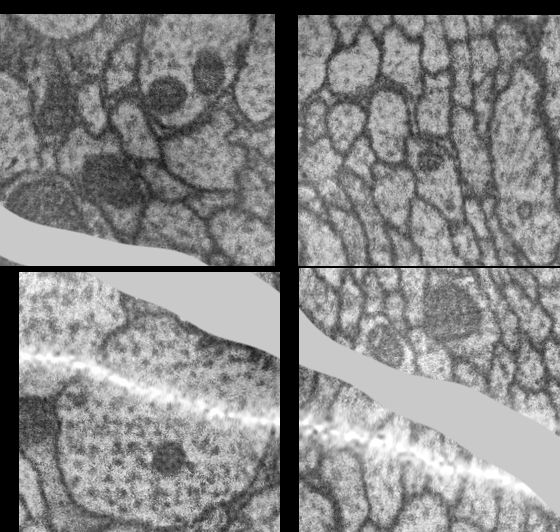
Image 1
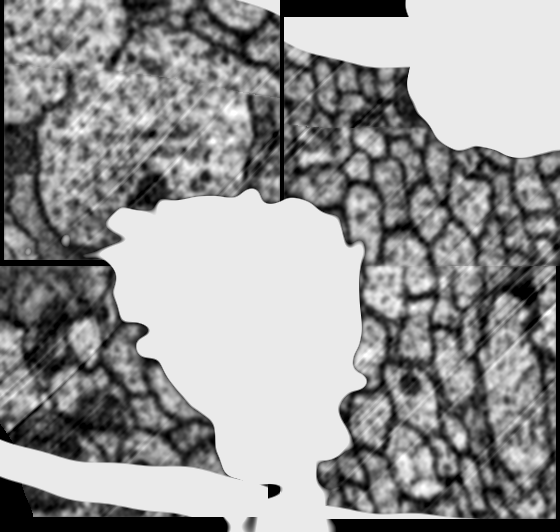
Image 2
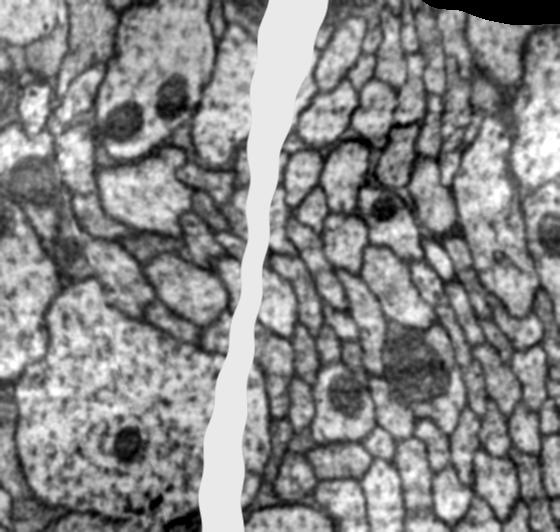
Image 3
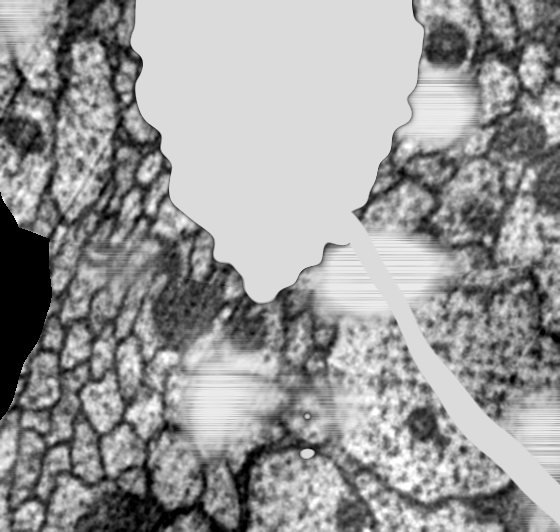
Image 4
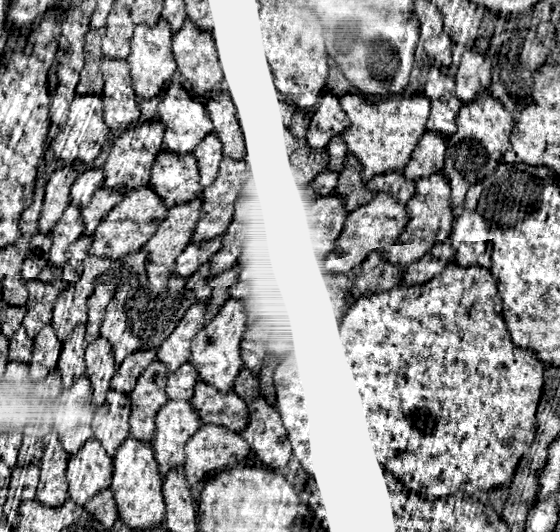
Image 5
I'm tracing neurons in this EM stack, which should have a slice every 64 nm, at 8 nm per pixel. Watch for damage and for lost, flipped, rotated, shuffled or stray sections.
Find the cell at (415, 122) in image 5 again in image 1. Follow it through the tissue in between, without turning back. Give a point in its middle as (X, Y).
(200, 157)

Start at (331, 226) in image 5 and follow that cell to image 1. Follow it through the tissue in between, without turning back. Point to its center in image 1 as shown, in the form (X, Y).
(322, 256)

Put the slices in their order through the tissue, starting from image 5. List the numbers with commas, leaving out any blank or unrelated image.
5, 4, 2, 3, 1

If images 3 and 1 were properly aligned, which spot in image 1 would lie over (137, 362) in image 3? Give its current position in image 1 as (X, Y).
(180, 364)

